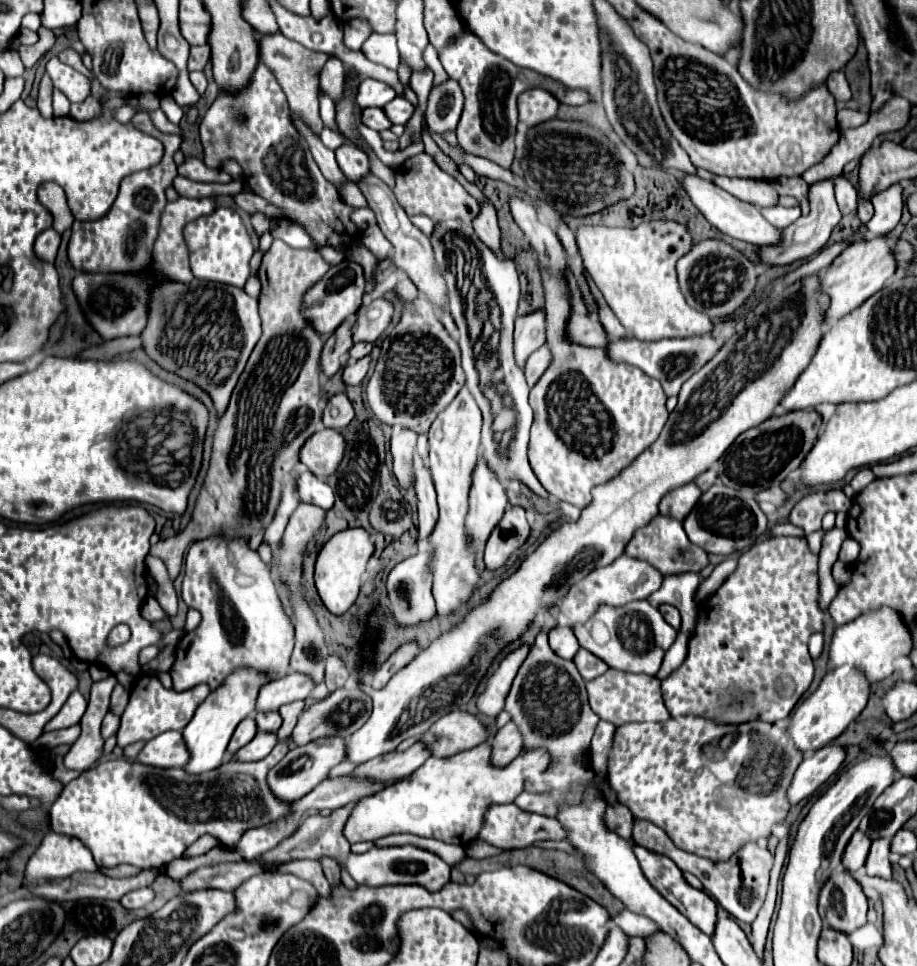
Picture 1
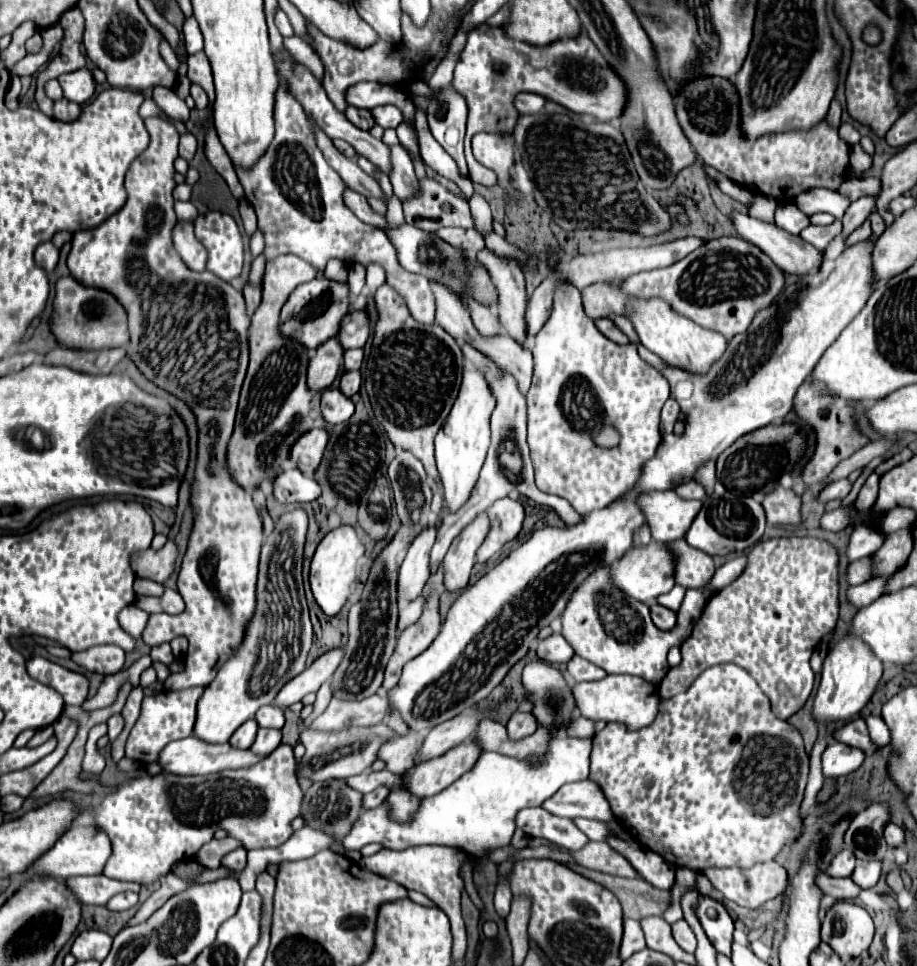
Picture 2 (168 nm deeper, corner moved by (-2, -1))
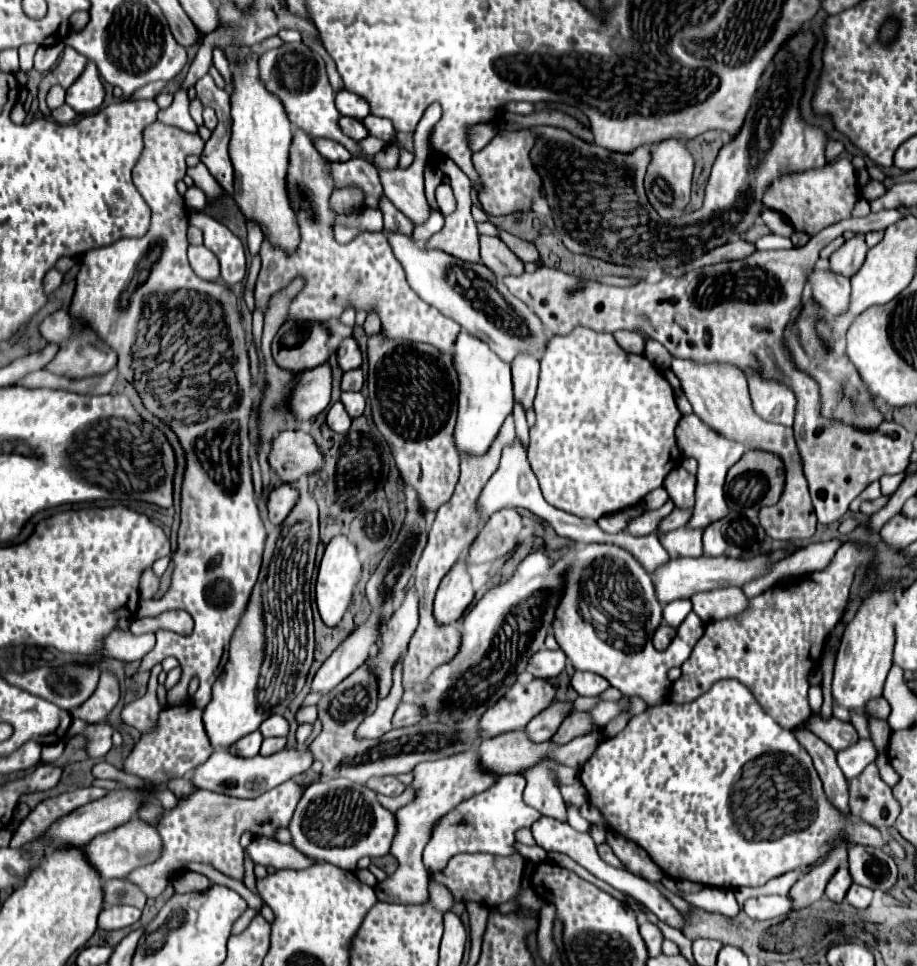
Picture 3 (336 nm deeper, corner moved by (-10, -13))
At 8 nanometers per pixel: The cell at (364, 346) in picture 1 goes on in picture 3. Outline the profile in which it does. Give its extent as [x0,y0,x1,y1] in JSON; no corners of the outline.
[342,369,364,391]

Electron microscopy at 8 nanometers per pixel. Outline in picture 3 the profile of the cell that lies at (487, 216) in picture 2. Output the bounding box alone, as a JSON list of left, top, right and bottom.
[480,235,524,277]

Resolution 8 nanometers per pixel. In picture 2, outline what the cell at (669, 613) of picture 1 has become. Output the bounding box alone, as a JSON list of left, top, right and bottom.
[650,603,676,631]

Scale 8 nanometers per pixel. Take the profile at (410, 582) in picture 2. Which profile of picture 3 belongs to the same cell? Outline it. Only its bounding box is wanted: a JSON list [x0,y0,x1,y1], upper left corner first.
[378,587,418,697]

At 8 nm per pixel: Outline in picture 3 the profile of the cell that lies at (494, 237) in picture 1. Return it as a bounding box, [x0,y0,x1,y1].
[512,353,540,409]

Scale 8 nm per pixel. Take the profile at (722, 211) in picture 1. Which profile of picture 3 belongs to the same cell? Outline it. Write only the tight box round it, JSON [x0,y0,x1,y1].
[808,267,850,313]

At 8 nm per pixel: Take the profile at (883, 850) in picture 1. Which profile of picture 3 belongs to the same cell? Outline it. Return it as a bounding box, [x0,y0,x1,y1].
[846,883,874,909]

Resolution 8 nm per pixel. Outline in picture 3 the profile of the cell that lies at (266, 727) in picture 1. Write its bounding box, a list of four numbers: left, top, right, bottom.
[260,715,290,737]

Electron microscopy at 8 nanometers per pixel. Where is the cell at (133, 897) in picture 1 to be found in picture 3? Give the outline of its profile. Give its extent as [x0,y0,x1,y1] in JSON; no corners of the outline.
[98,905,142,931]

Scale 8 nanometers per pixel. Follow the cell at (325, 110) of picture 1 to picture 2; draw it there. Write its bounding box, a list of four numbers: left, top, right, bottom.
[283,35,324,81]

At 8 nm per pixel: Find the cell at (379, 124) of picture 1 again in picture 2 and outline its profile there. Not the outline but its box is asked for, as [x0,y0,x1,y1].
[344,107,374,131]

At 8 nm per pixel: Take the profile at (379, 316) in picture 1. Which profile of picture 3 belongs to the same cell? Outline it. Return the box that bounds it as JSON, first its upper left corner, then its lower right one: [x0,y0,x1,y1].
[338,337,362,371]

